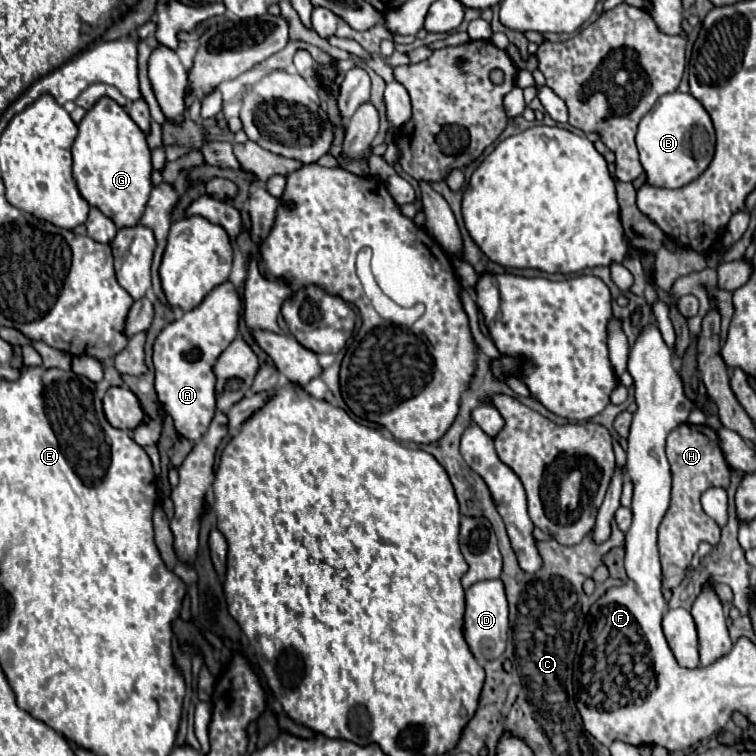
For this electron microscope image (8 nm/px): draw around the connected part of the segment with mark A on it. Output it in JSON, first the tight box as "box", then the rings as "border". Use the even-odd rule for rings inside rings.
{"box":[153,282,241,442],"border":[[[229,282],[213,288],[203,302],[185,312],[181,320],[167,324],[153,344],[153,364],[155,364],[155,390],[165,412],[173,418],[175,430],[197,442],[209,428],[215,416],[215,362],[227,350],[227,346],[237,336],[241,300]]]}

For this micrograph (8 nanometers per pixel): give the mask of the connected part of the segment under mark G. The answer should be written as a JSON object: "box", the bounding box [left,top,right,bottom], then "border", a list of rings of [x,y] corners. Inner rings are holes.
{"box":[73,98,151,228],"border":[[[99,98],[91,110],[87,110],[85,118],[79,124],[79,134],[73,144],[73,178],[77,182],[77,188],[81,196],[91,204],[97,206],[103,214],[107,214],[117,228],[123,226],[135,226],[139,222],[147,198],[151,194],[151,152],[147,146],[147,138],[143,130],[131,120],[127,110],[119,106],[113,98]]]}

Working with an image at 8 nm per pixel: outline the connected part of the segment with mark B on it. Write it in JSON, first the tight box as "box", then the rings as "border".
{"box":[635,92,715,190],"border":[[[673,92],[661,96],[643,116],[635,142],[641,166],[647,174],[647,184],[675,190],[693,182],[709,166],[715,150],[715,130],[709,114],[691,94]]]}

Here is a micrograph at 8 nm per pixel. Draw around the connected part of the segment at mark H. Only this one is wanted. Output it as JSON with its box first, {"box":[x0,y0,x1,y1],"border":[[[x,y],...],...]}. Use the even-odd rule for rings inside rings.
{"box":[659,424,731,590],"border":[[[681,424],[667,436],[667,460],[671,464],[673,474],[673,492],[671,492],[671,506],[661,520],[659,526],[659,556],[663,568],[663,588],[671,590],[679,586],[687,574],[693,554],[697,552],[699,542],[719,542],[719,526],[713,522],[701,508],[701,494],[711,486],[729,486],[731,468],[723,458],[719,448],[717,432],[709,426],[695,426],[695,424]]]}

